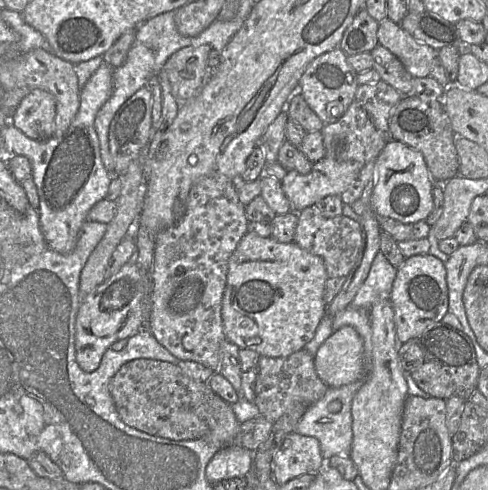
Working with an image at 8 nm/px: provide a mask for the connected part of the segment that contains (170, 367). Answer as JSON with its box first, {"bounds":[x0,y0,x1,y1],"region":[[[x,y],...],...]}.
{"bounds":[110,358,214,441],"region":[[[145,358],[129,361],[113,376],[110,393],[121,420],[146,434],[183,441],[200,439],[208,431],[197,411],[214,393],[207,383],[186,376],[178,365]]]}

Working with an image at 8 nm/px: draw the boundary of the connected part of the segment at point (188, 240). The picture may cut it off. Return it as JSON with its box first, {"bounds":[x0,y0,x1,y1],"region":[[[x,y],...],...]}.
{"bounds":[148,175,249,373],"region":[[[225,175],[200,177],[191,187],[187,210],[182,219],[155,236],[148,329],[177,359],[197,362],[214,373],[219,373],[220,346],[226,340],[222,320],[222,299],[227,284],[228,264],[238,243],[248,232],[249,221],[246,207],[239,199],[238,181]]]}

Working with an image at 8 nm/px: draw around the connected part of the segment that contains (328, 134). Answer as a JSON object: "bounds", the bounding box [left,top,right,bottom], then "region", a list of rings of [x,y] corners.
{"bounds":[321,79,402,165],"region":[[[381,79],[376,83],[359,85],[345,114],[337,122],[324,125],[321,130],[325,157],[338,161],[357,162],[360,165],[375,161],[385,145],[392,139],[389,118],[402,96]]]}

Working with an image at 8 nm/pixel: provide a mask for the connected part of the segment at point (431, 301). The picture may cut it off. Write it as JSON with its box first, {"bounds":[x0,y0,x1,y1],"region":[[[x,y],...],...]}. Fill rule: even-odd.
{"bounds":[390,253,448,343],"region":[[[428,253],[405,258],[397,268],[390,301],[396,337],[400,343],[414,340],[430,325],[441,322],[448,311],[448,291],[444,263]]]}

